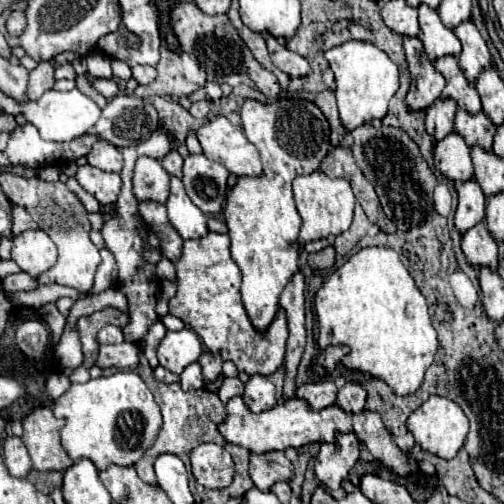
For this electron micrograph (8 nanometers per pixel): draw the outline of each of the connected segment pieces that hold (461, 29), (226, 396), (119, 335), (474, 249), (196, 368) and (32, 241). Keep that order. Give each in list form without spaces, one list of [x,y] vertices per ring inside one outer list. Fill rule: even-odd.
[[[471,19],[463,21],[455,29],[455,35],[463,43],[463,51],[459,55],[459,67],[463,69],[465,77],[473,83],[477,79],[477,75],[481,73],[481,69],[491,65],[491,55],[489,55],[487,43]]]
[[[239,377],[225,379],[225,381],[223,381],[223,385],[221,385],[221,389],[219,389],[219,399],[221,399],[223,403],[227,403],[231,397],[241,395],[241,393],[243,393],[243,389],[245,389],[245,385],[241,383],[241,379],[239,379]]]
[[[107,325],[107,327],[103,327],[101,331],[99,331],[99,335],[97,335],[97,341],[99,343],[121,343],[125,337],[123,337],[123,331],[119,329],[119,327],[115,327],[115,325]]]
[[[485,221],[463,233],[461,249],[473,267],[485,265],[497,269],[497,241],[491,237]]]
[[[191,363],[189,367],[183,369],[181,377],[181,387],[183,391],[191,391],[191,389],[203,389],[203,373],[201,373],[201,365],[199,363]]]
[[[41,229],[25,231],[17,237],[13,237],[11,259],[25,273],[31,273],[31,277],[37,277],[55,265],[57,247],[45,231],[41,231]]]

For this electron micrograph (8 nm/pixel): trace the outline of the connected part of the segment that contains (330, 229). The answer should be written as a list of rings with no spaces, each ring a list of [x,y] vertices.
[[[315,171],[305,177],[297,177],[293,181],[293,195],[297,203],[297,211],[301,213],[303,227],[299,233],[299,243],[323,239],[327,235],[341,235],[349,229],[353,219],[353,205],[355,195],[351,191],[351,185],[347,179],[331,179],[321,171]]]

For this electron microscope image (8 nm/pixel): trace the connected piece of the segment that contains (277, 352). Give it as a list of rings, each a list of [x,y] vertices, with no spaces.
[[[209,233],[201,239],[185,241],[183,255],[175,263],[177,269],[177,293],[169,301],[169,313],[179,317],[187,327],[191,327],[213,353],[221,353],[227,361],[233,361],[239,371],[247,375],[271,375],[275,373],[285,359],[285,341],[287,341],[287,318],[283,309],[279,309],[275,321],[269,326],[269,333],[259,335],[241,301],[239,293],[239,267],[231,261],[229,235]]]

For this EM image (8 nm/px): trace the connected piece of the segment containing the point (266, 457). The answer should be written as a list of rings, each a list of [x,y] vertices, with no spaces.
[[[269,451],[263,455],[251,453],[249,475],[261,491],[269,491],[275,481],[289,481],[293,477],[293,465],[283,451]]]

